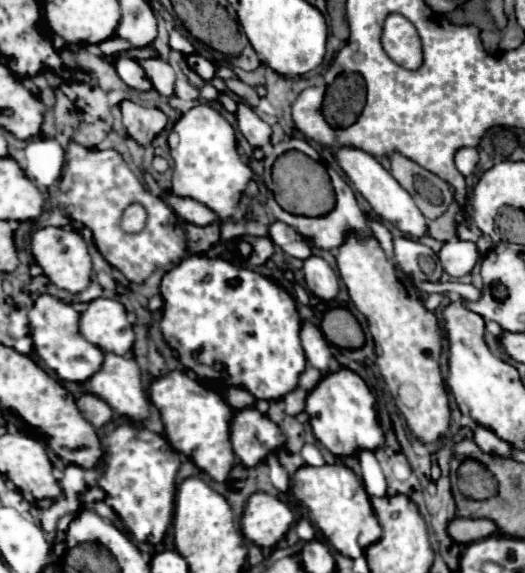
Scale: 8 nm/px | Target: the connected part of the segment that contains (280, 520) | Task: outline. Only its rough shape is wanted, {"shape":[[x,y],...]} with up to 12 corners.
{"shape":[[254,493],[242,535],[262,549],[280,543],[292,511],[268,493]]}

